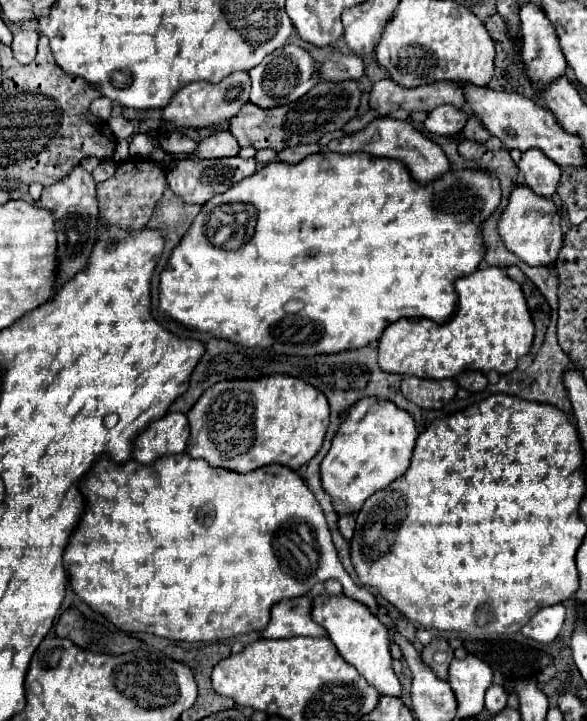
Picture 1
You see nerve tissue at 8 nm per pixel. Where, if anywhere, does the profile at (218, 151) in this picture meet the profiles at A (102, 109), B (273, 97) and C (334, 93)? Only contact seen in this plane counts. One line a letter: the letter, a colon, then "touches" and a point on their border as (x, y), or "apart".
A: apart
B: apart
C: touches (235, 138)

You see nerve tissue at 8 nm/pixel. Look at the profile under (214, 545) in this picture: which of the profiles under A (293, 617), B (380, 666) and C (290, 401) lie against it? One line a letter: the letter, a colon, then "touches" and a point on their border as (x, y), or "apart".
A: touches (278, 603)
B: touches (360, 601)
C: touches (238, 471)

